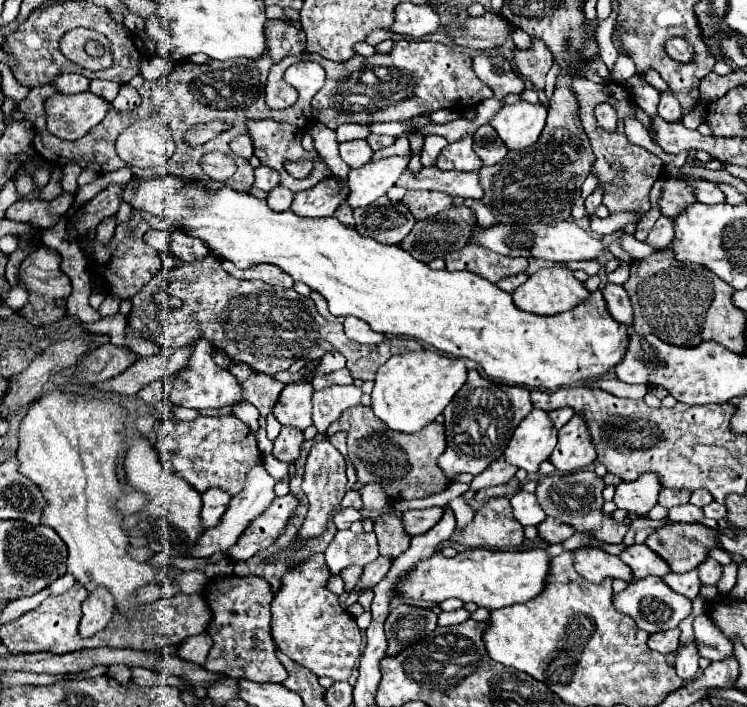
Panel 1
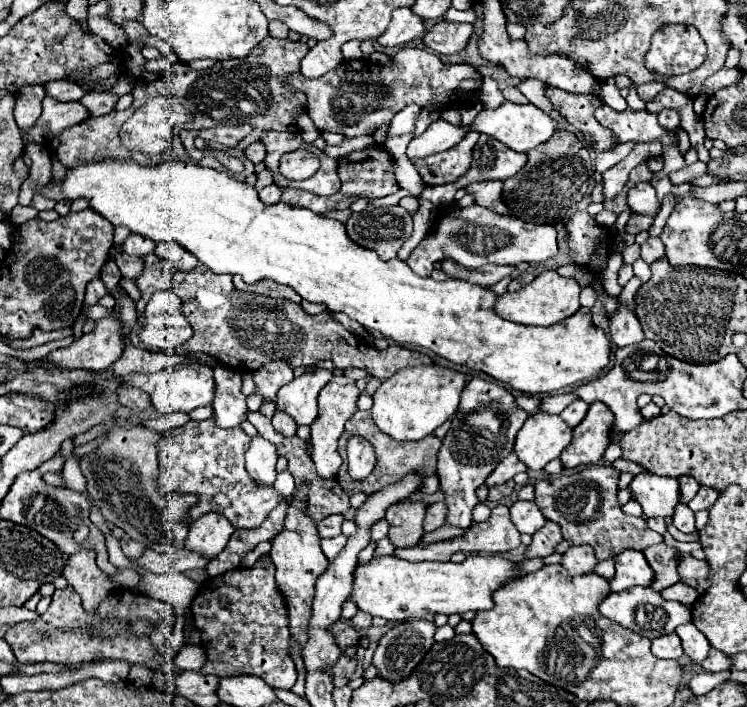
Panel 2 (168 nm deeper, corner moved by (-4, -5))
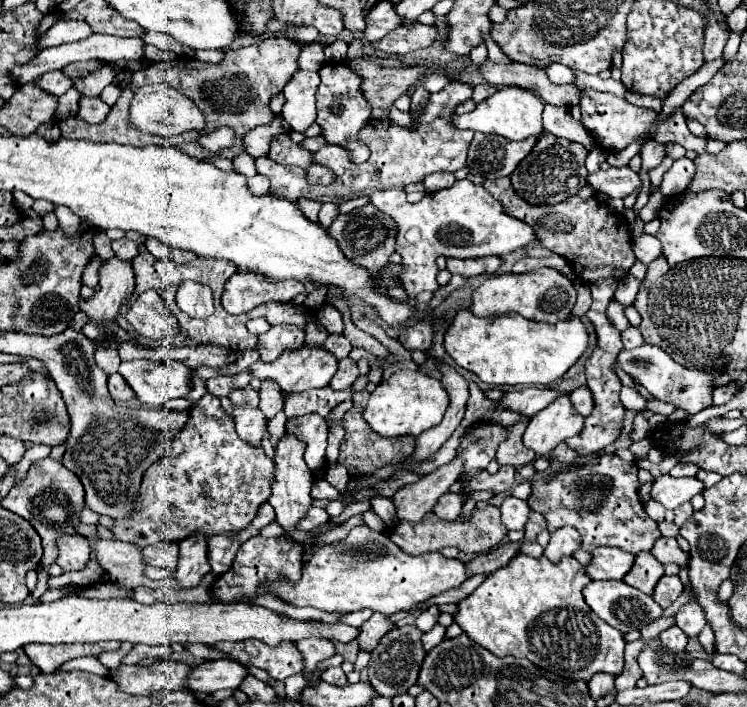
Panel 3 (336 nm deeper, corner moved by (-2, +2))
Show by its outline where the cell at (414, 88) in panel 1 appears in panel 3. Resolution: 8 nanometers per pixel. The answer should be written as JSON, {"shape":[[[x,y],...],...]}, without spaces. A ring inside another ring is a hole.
{"shape":[[[345,61],[341,63],[325,63],[321,69],[321,83],[317,87],[317,123],[323,127],[323,137],[331,145],[343,145],[349,149],[351,159],[357,163],[367,161],[369,149],[363,145],[357,135],[367,125],[371,115],[371,103],[365,99],[361,89],[361,75],[353,71]]]}

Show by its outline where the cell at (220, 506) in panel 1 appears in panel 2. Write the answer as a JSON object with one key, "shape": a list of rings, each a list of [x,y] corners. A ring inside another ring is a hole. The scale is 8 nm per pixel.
{"shape":[[[209,512],[189,526],[185,548],[211,560],[225,548],[231,534],[233,534],[233,526],[229,524],[229,520],[225,520],[225,516],[217,512]]]}

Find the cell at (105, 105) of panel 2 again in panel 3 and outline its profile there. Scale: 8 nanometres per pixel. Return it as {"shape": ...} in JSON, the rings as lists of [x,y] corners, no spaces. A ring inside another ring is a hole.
{"shape":[[[81,97],[79,99],[79,117],[87,123],[101,123],[109,115],[109,105],[101,97]]]}

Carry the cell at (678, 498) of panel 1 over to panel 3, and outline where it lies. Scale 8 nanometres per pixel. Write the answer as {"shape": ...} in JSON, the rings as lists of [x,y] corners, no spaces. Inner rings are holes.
{"shape":[[[679,463],[679,465],[675,465],[669,471],[669,475],[675,475],[675,477],[695,477],[697,471],[699,471],[699,467],[693,465],[693,463]]]}

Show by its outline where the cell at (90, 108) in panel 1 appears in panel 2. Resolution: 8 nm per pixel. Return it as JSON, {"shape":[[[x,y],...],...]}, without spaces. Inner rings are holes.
{"shape":[[[45,96],[43,114],[35,122],[35,126],[21,132],[21,136],[23,136],[25,144],[33,142],[33,144],[45,146],[45,142],[51,142],[61,130],[65,130],[73,124],[79,124],[87,118],[89,118],[89,112],[85,110],[85,106],[81,102],[57,102],[49,96]]]}

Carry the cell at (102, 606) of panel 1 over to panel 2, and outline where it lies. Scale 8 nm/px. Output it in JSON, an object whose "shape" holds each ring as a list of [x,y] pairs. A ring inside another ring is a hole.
{"shape":[[[79,550],[73,556],[69,556],[65,564],[65,578],[83,598],[85,610],[95,610],[99,602],[105,600],[109,592],[117,588],[109,580],[109,576],[105,576],[97,568],[93,550]]]}

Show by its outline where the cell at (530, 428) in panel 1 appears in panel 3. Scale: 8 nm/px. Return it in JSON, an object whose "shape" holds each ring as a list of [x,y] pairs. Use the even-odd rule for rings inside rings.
{"shape":[[[569,395],[559,397],[539,413],[535,413],[525,429],[523,445],[539,457],[549,455],[559,443],[577,435],[583,429],[583,417],[575,411]]]}

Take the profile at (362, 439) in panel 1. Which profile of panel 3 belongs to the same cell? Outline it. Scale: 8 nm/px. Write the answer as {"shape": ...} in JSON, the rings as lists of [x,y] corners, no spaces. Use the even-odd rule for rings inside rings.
{"shape":[[[357,407],[345,413],[345,431],[347,431],[347,435],[341,445],[337,463],[345,465],[345,467],[353,467],[353,471],[357,471],[359,477],[365,477],[385,465],[395,465],[395,463],[403,461],[405,457],[409,457],[415,451],[415,445],[417,445],[415,437],[379,437],[375,431],[371,431],[367,421],[363,421],[363,409],[357,409]]]}

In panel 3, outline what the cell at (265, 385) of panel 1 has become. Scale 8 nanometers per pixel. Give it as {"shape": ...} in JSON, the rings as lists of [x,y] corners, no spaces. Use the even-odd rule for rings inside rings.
{"shape":[[[275,325],[265,335],[259,335],[257,351],[263,363],[277,361],[285,351],[301,349],[305,343],[305,331],[295,325]]]}

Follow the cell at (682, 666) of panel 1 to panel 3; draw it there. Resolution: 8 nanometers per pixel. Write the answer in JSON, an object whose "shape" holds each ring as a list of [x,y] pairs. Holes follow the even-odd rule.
{"shape":[[[695,599],[691,603],[687,603],[687,605],[683,605],[679,609],[679,613],[675,615],[675,619],[677,619],[677,627],[681,627],[681,631],[689,639],[695,639],[701,633],[701,629],[705,627],[705,623],[707,623],[705,617],[703,617],[703,611],[699,609]]]}

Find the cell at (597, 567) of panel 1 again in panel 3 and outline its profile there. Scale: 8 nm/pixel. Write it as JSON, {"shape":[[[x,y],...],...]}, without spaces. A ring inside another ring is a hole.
{"shape":[[[563,527],[555,533],[551,533],[551,541],[545,547],[545,555],[549,561],[559,563],[563,557],[573,555],[573,551],[581,549],[581,535],[573,527]]]}

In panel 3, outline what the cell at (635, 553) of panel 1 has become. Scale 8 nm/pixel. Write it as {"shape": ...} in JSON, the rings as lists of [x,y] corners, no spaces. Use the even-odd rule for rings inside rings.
{"shape":[[[599,547],[593,553],[587,575],[593,579],[623,579],[635,563],[635,555],[619,547]]]}

